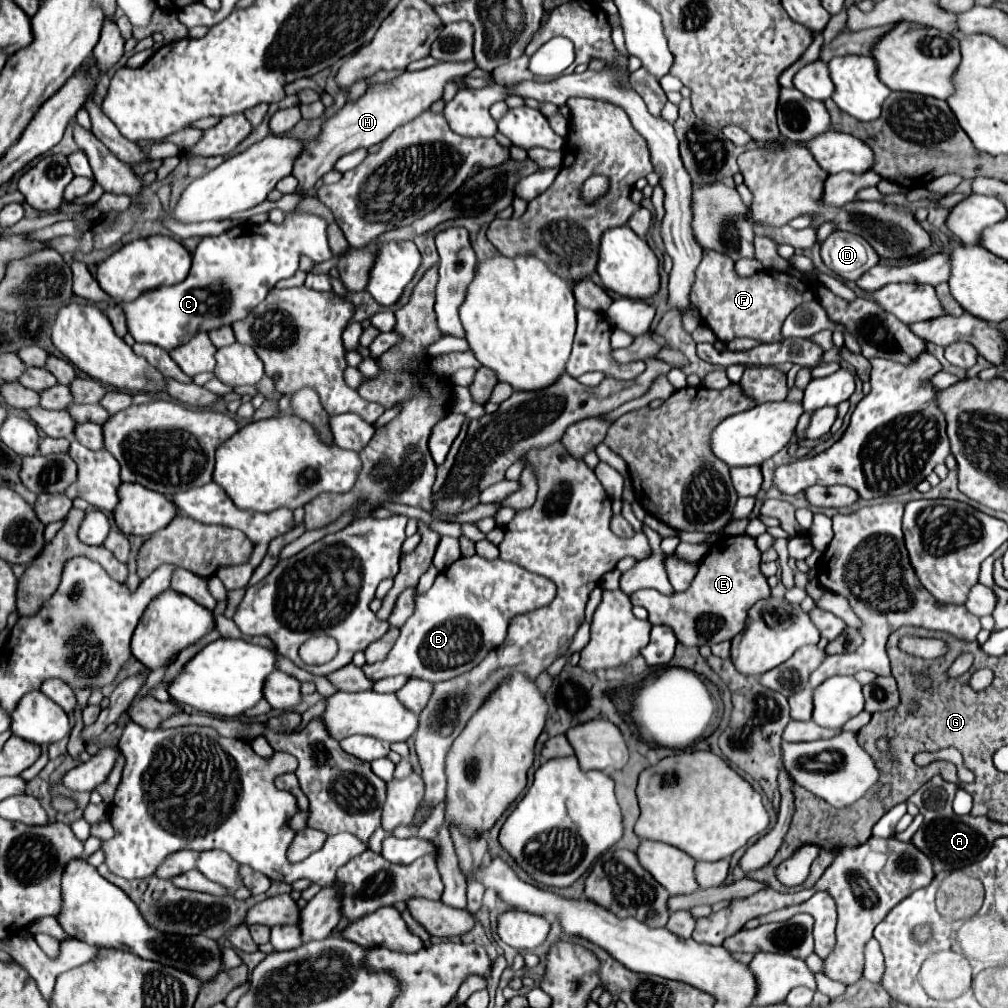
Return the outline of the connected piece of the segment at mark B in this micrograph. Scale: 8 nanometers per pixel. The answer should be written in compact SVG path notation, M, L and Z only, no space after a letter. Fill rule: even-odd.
M478 554L470 558L460 558L450 568L446 568L444 572L436 576L432 588L424 596L416 594L416 612L400 628L400 636L396 644L392 646L388 658L376 664L364 664L362 672L366 674L366 678L374 682L386 676L396 676L396 674L402 674L408 678L422 678L428 682L450 680L458 674L472 670L478 662L484 660L484 656L490 650L494 650L496 646L504 642L510 618L518 614L526 614L534 608L546 606L554 600L554 596L556 596L556 588L548 578L526 572L524 568L518 568L516 564L504 562L500 558L484 560Z

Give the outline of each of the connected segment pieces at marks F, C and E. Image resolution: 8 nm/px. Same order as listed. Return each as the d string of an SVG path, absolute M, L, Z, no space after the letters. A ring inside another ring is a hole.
M704 250L702 262L694 272L694 290L690 290L690 304L696 306L702 320L716 334L718 340L730 342L734 338L746 336L758 342L778 342L780 326L787 316L802 302L814 300L812 288L794 278L792 292L792 276L788 272L768 272L760 270L752 276L738 276L734 270L732 258L726 254L714 254L712 250ZM708 262L708 264L706 264Z
M286 212L284 224L244 222L218 236L204 236L192 254L192 268L184 282L164 286L142 294L134 302L126 302L126 326L136 342L156 344L164 350L188 342L198 332L210 332L220 326L230 326L246 318L282 278L290 278L298 270L300 254L312 262L332 258L326 222L314 214Z
M742 534L726 536L712 544L710 552L700 562L700 572L686 592L664 596L658 590L646 588L634 592L630 600L634 606L644 606L648 610L652 624L670 626L678 642L684 646L712 646L722 640L732 640L738 632L742 632L750 606L768 596L770 586L760 572L760 550L756 548L756 540Z

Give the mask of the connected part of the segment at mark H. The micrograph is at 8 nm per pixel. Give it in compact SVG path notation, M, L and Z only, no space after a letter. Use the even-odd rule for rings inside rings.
M440 62L438 66L420 70L420 72L402 72L394 80L386 84L376 84L366 90L366 94L354 102L354 104L344 104L342 110L336 112L324 126L322 134L314 138L306 146L306 150L298 156L294 164L292 176L298 178L298 188L296 194L304 196L324 174L334 170L334 162L342 158L348 152L354 152L358 148L370 148L382 140L386 140L394 128L414 120L418 114L430 108L432 102L440 100L442 88L456 76L466 76L472 68L476 68L476 62L464 62L464 64L454 64L454 62Z

